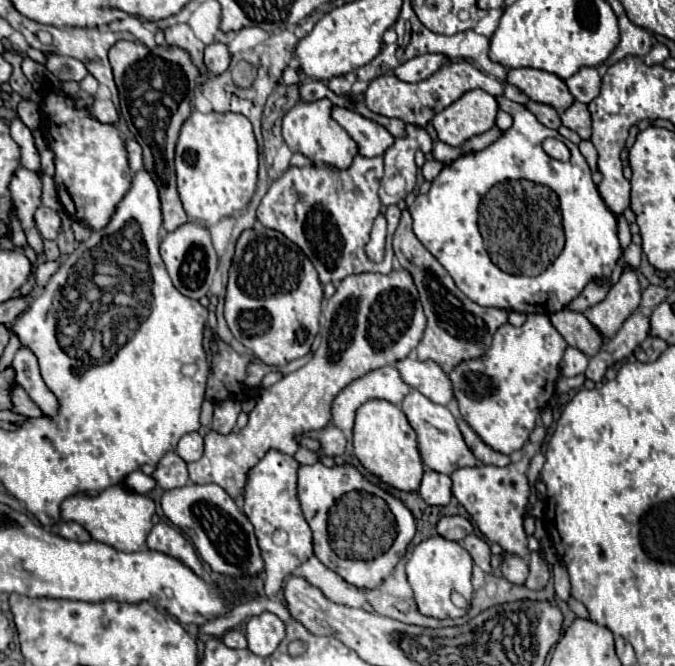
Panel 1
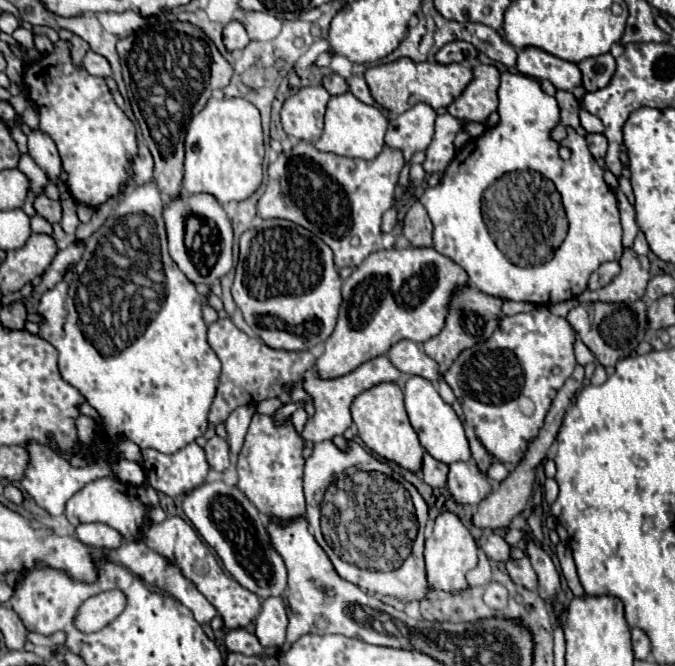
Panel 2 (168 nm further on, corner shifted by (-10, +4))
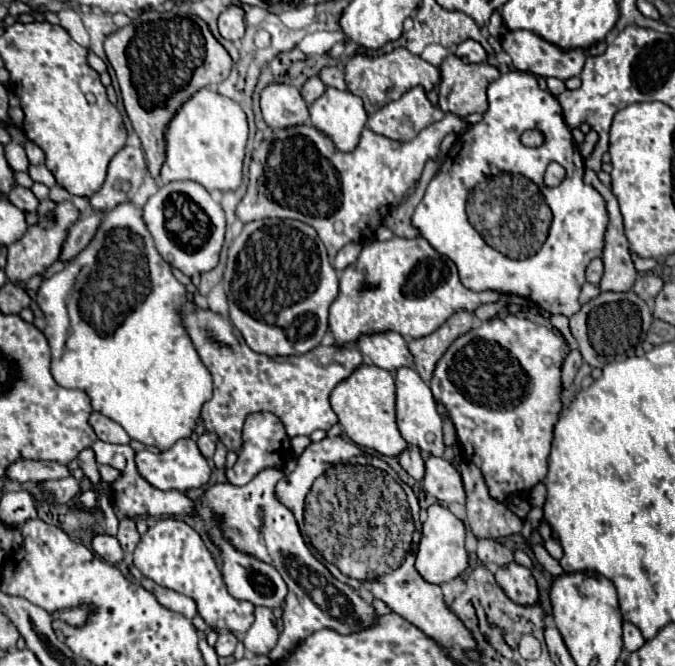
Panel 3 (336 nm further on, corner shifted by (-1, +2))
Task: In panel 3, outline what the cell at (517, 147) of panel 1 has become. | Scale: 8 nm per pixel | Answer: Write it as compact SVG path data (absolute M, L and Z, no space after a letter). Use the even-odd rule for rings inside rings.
M507 72L501 74L501 78L497 78L489 90L489 108L483 116L481 122L471 124L463 134L457 136L457 142L453 144L453 150L449 154L455 156L447 156L443 160L441 170L435 174L435 178L429 182L423 200L419 202L419 206L413 212L411 224L421 232L421 236L443 256L451 258L457 264L461 282L469 288L469 290L495 290L501 294L517 294L523 296L531 302L535 302L537 306L541 306L543 310L551 312L551 314L565 314L565 316L573 316L575 312L579 312L579 292L581 286L585 282L585 268L587 264L603 254L603 230L607 226L607 210L605 210L605 202L599 196L599 192L591 186L587 186L583 182L583 172L585 172L585 164L583 164L583 156L579 152L579 148L573 142L571 136L571 128L563 122L563 114L561 114L561 106L559 102L553 98L551 92L541 90L537 84L537 78L533 74L527 72ZM525 130L539 130L545 138L545 142L539 148L527 148L521 144L521 134ZM549 162L559 162L565 170L567 170L567 178L555 186L555 188L547 188L543 184L543 174L545 168L549 166ZM499 172L511 172L511 174L523 174L529 180L533 180L541 194L545 196L545 202L549 204L551 212L553 212L553 222L549 228L549 236L545 240L545 244L541 246L541 250L525 260L511 260L507 256L503 256L501 252L497 252L495 248L491 248L489 244L485 244L485 240L479 236L479 232L469 224L467 220L467 212L465 212L465 202L467 202L467 194L487 176L499 174Z

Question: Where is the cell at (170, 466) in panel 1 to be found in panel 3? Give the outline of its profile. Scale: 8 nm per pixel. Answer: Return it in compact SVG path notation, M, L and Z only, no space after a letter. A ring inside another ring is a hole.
M181 438L169 450L163 450L163 452L151 452L151 450L143 448L143 450L137 452L135 462L137 462L143 478L147 478L147 482L151 482L159 490L187 492L187 490L193 490L193 488L201 488L203 484L209 482L209 476L211 476L209 460L203 458L203 454L199 452L193 438Z

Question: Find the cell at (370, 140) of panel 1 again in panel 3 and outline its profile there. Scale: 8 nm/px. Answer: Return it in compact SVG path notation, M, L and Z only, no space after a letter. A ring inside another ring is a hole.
M331 86L311 104L309 112L315 128L323 130L343 152L351 152L357 146L359 134L367 124L367 112L361 98L349 90Z

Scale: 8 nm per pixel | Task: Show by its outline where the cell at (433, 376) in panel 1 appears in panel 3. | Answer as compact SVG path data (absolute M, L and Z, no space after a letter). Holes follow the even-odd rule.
M373 332L361 334L355 342L359 352L385 370L397 370L401 366L413 366L413 356L407 348L407 342L397 332Z

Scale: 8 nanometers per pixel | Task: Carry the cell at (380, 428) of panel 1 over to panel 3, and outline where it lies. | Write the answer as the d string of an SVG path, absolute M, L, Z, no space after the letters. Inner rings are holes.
M361 364L351 376L333 388L329 400L343 432L355 444L377 450L385 456L399 456L407 448L407 442L401 438L395 424L395 380L389 370L375 364Z

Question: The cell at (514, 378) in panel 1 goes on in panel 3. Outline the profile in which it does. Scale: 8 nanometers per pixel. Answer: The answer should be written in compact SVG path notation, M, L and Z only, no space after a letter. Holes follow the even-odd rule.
M519 312L503 318L491 318L461 334L441 356L431 378L435 402L443 404L447 418L457 430L457 440L463 448L463 460L481 468L489 496L503 502L509 496L527 496L531 488L545 480L551 452L553 428L563 410L561 364L569 344L563 334L540 314Z

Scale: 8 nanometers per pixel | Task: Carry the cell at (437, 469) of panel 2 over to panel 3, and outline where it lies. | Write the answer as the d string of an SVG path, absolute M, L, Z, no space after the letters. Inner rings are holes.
M409 446L405 448L401 454L399 454L399 464L415 478L415 480L421 480L423 478L423 456L417 448Z

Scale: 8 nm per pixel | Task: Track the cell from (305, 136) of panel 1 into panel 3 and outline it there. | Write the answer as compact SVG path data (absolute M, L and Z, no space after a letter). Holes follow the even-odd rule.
M267 84L261 90L261 112L267 126L283 128L309 122L309 108L299 90L289 84Z

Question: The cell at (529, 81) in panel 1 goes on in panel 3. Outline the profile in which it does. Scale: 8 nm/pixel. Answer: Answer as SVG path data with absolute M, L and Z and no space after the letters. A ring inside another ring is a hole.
M507 30L501 36L501 46L503 50L513 58L513 66L521 72L531 72L535 76L555 76L559 80L569 80L573 76L579 76L585 64L585 58L589 56L589 50L585 48L575 48L575 50L561 50L559 46L539 38L535 32L531 30Z

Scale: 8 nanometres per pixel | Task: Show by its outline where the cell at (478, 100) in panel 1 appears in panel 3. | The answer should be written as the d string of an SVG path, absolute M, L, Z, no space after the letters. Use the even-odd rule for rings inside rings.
M449 54L441 66L441 82L439 82L439 108L443 112L449 114L457 114L457 116L467 116L473 112L483 114L487 110L487 86L491 82L495 82L501 74L495 66L491 64L467 64L461 58L457 58L455 54Z

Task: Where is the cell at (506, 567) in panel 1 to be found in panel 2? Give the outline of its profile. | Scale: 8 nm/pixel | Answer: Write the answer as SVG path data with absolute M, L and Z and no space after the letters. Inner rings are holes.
M526 556L522 560L508 560L506 570L510 570L510 578L514 584L524 586L528 590L534 590L538 586L538 576Z

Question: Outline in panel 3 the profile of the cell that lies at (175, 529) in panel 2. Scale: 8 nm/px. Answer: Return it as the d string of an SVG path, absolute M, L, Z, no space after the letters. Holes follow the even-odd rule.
M163 518L157 524L153 524L141 536L141 542L133 552L133 566L155 584L193 598L199 616L205 620L209 628L217 632L245 634L253 624L255 606L251 602L237 600L227 592L217 560L207 550L201 536L181 520Z

